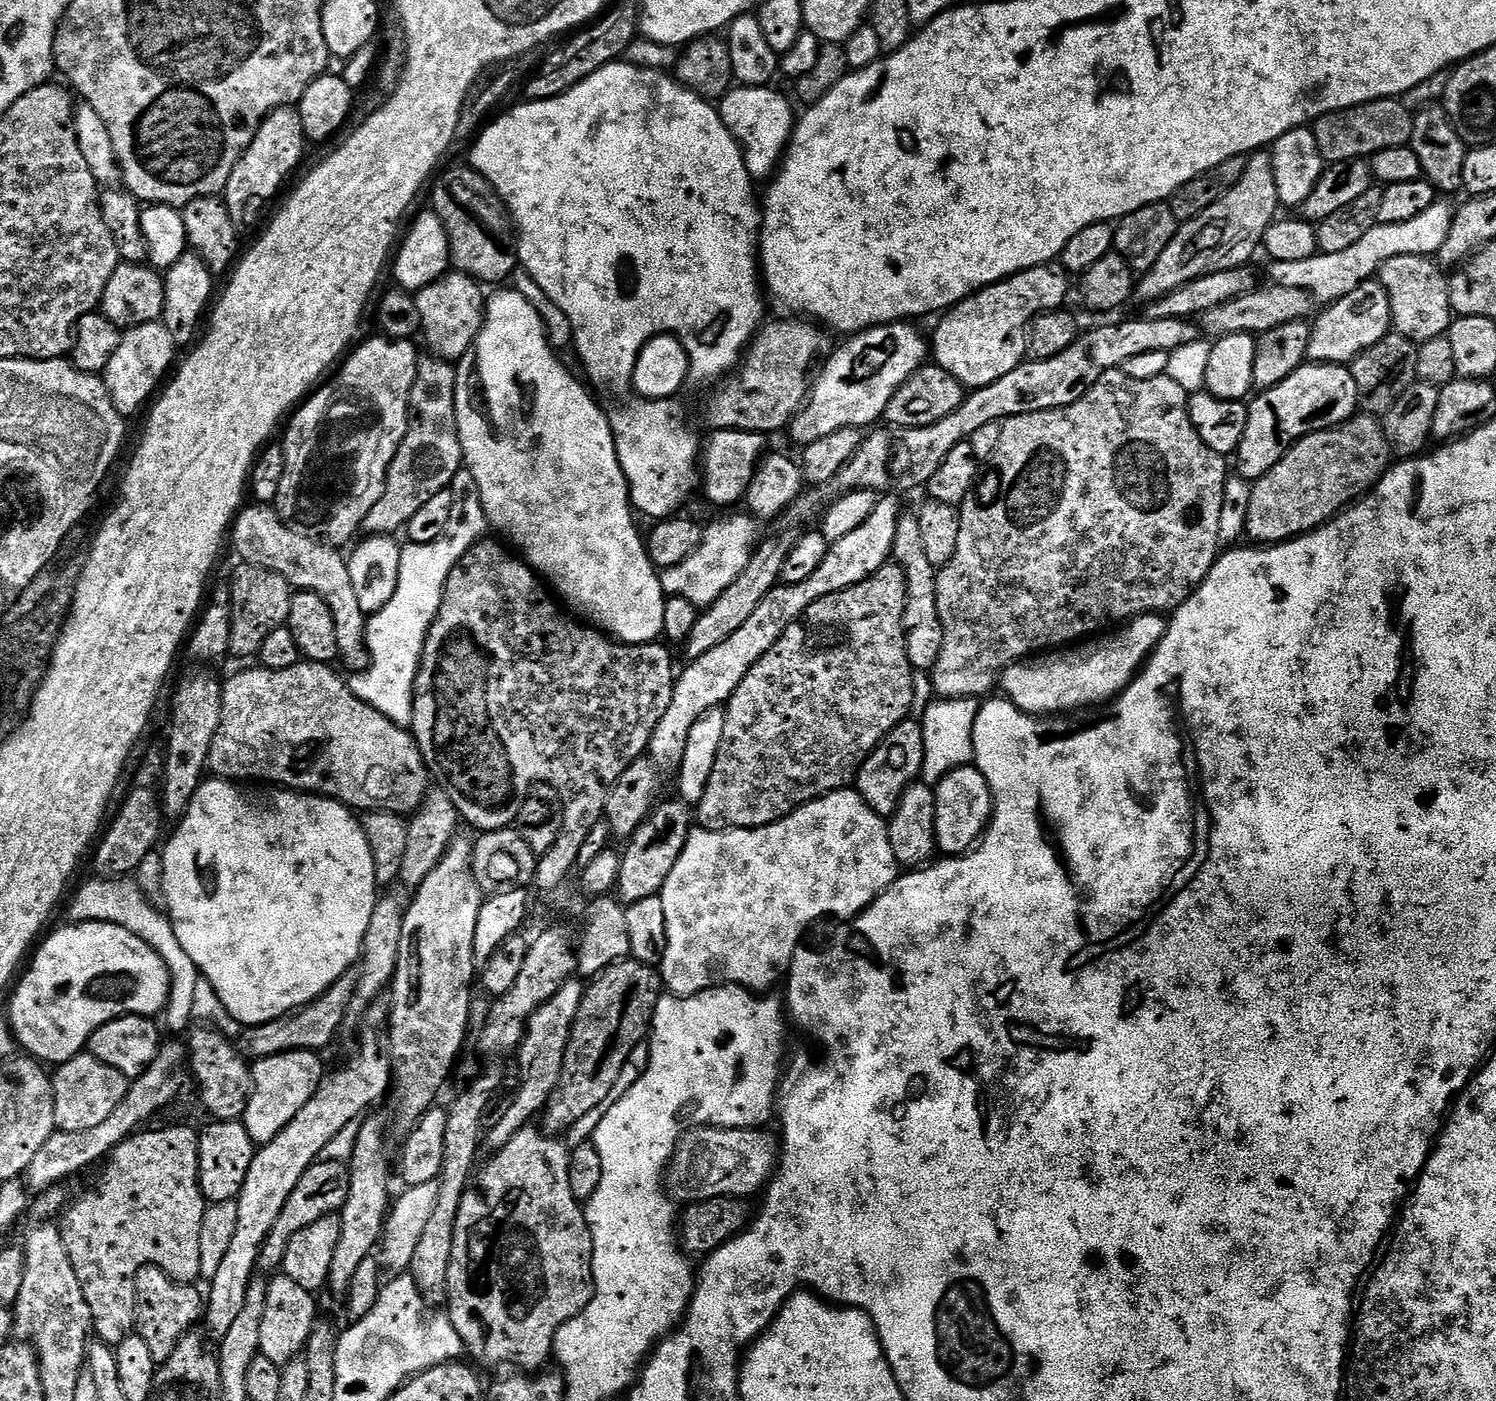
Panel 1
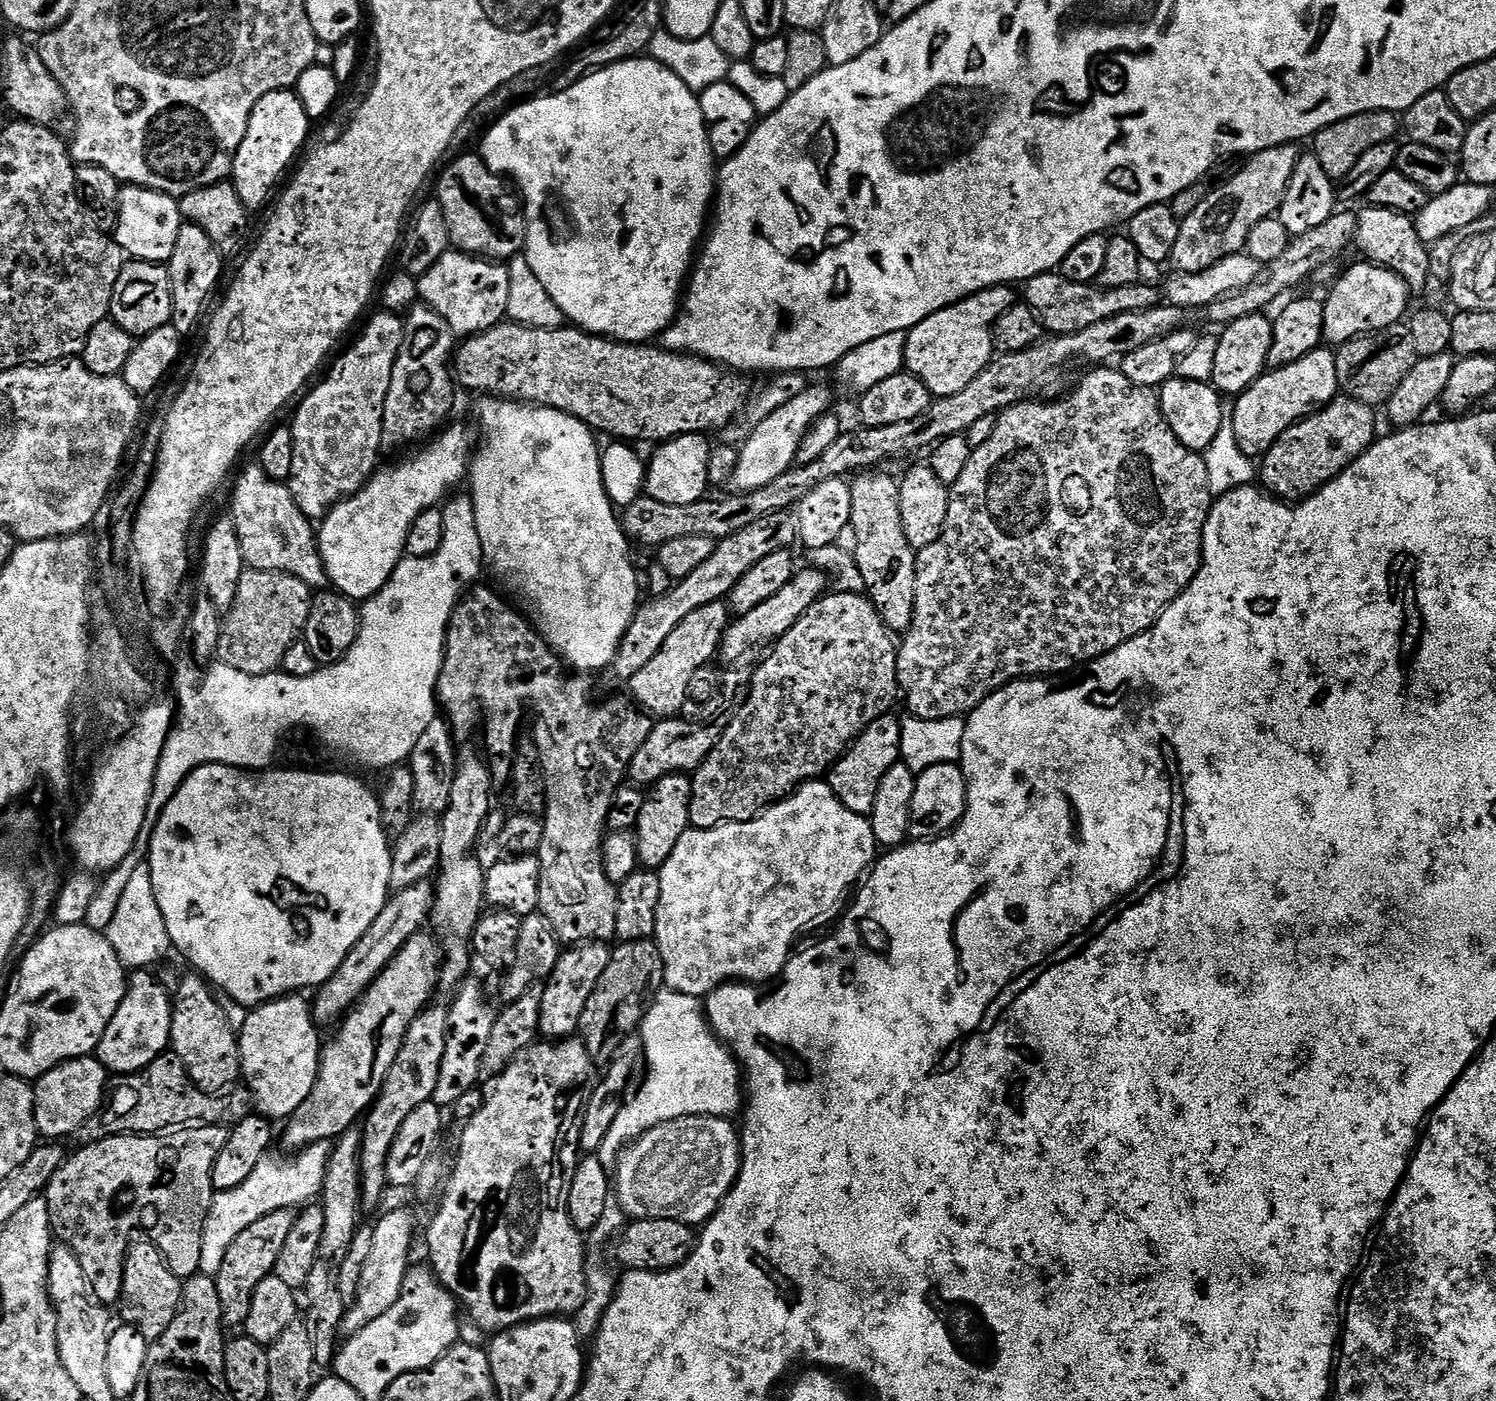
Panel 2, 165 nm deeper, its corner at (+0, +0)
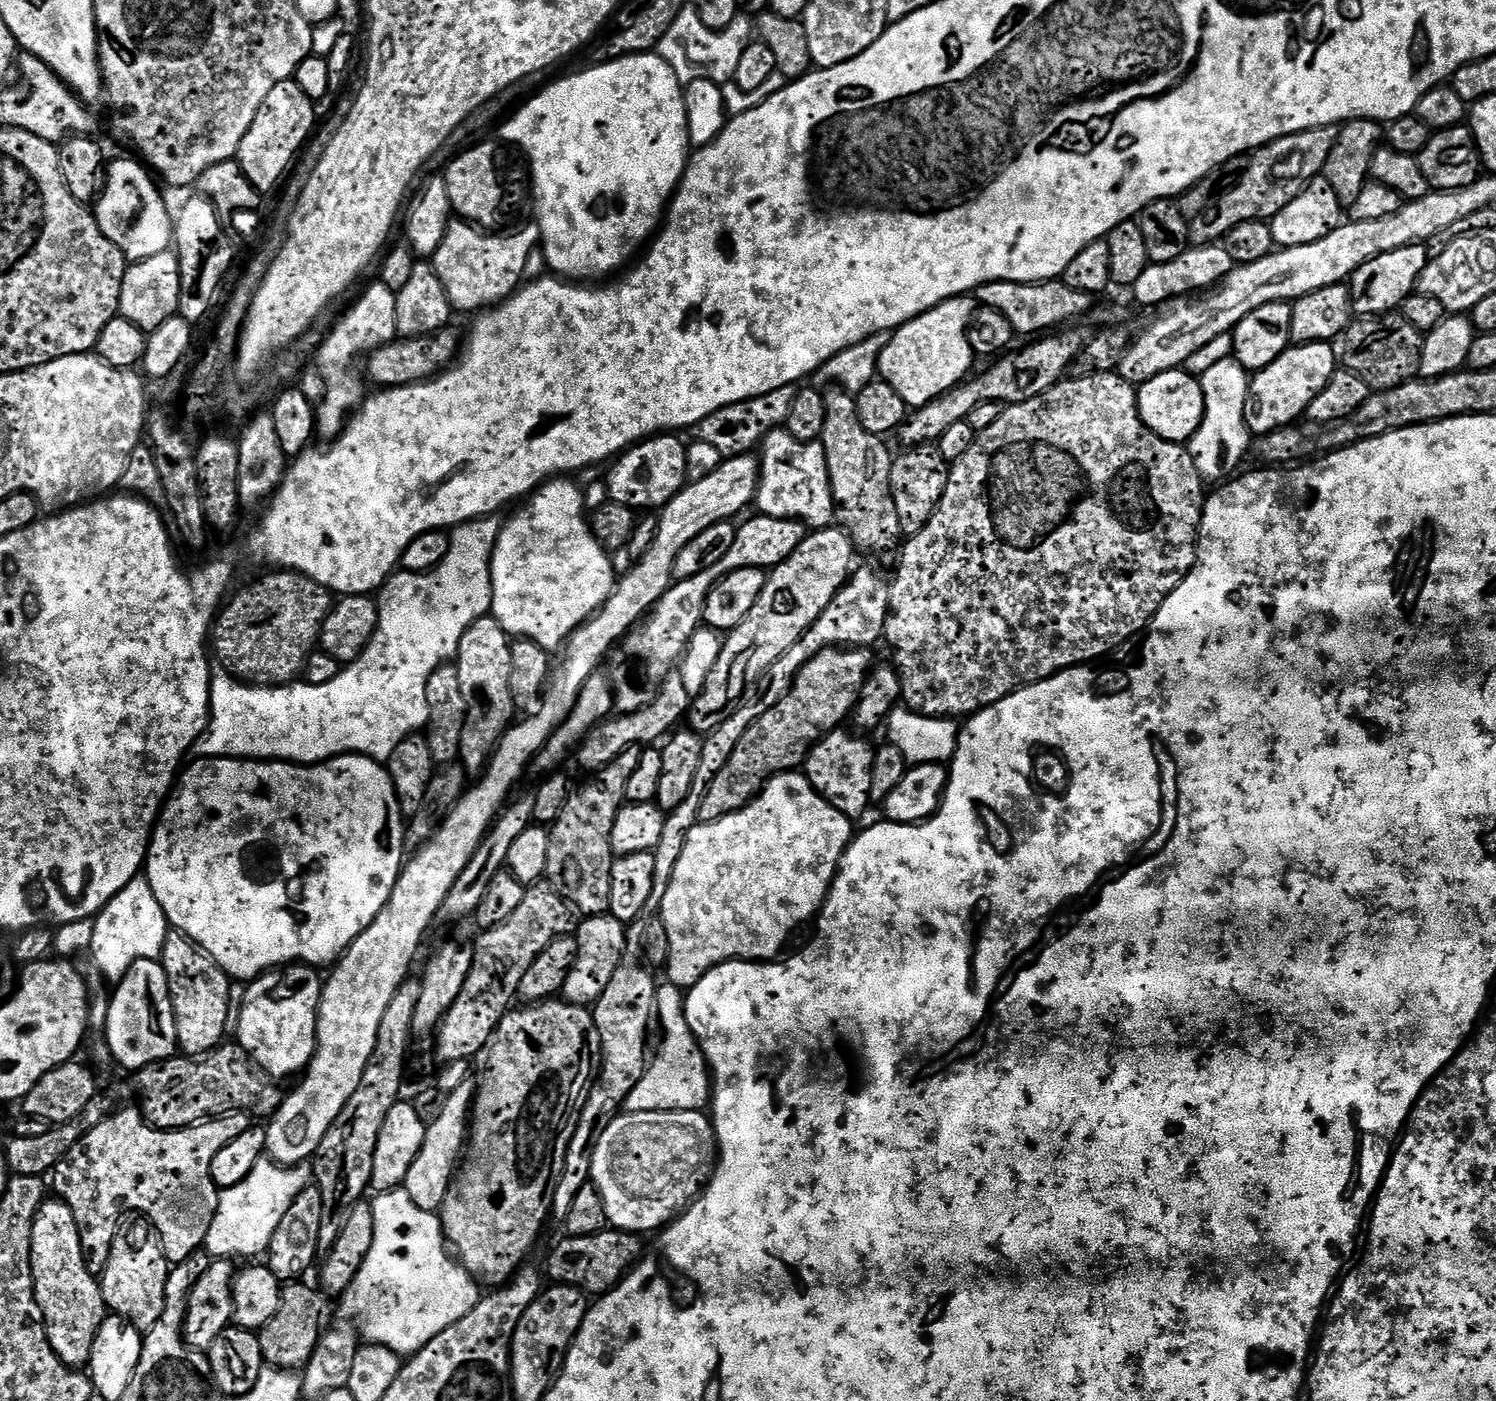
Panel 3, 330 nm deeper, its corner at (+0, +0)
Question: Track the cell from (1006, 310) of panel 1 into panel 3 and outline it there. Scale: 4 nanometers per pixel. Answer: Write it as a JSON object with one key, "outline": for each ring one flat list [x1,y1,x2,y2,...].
{"outline":[[971,295,951,296,950,299,943,300,938,306,934,306,929,312,915,316,910,322,906,322,901,328,891,333,889,345,880,354,878,376,890,386,894,386,894,390,898,390,902,402,906,402,909,409,921,408,931,400,945,396,957,385,963,384,969,373,973,371,971,368,974,353,968,337,968,325,972,323,972,317,977,308,977,301]]}

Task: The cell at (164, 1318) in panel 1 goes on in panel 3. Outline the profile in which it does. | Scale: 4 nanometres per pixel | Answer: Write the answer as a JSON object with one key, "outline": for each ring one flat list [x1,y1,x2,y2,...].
{"outline":[[132,1214,121,1223,110,1258,99,1277,105,1309,141,1330,152,1328,162,1318,170,1265,162,1247,160,1231,143,1214]]}

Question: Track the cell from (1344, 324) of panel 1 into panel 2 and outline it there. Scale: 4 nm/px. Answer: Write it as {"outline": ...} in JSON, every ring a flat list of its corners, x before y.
{"outline":[[1359,263,1341,274,1340,281,1324,300,1324,340,1329,345,1339,346,1367,332,1377,332,1399,324,1409,311,1410,293,1406,282,1398,274,1381,264]]}

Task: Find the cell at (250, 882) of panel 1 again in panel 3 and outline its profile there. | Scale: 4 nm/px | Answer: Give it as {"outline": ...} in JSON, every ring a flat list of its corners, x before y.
{"outline":[[335,756,323,764,289,764,282,760,238,760,235,758,200,758,189,763,179,773,178,783,173,787,165,805,160,809,152,839,148,841,146,875,158,898,158,906,166,914,169,925,183,932,233,981,251,982,265,972,299,962,304,966,331,965,344,955,359,936,378,918,388,904,390,894,400,877,400,869,406,863,406,817,400,812,398,794,387,767,369,756]]}

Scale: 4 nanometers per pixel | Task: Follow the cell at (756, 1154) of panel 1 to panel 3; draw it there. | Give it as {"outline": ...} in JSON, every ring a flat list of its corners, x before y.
{"outline":[[625,1111,598,1138,591,1183,606,1202,606,1218,613,1229,655,1233,700,1199,716,1173,717,1159,716,1129,703,1111]]}

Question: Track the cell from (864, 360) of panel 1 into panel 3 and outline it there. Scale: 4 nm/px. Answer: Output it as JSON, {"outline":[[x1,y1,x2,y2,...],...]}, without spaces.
{"outline":[[747,454,725,459,714,474,697,484,685,484,677,496,659,509,654,546,650,546,641,560,633,563,629,572,619,577,612,597,599,612,568,637,562,648,564,657,558,660,558,667,534,714,525,715,528,716,525,720,517,719,505,732,494,750,492,761,445,816,435,837,400,869,398,882,378,918,374,918,372,925,335,961,333,972,322,984,316,1052,303,1073,304,1081,285,1095,282,1106,266,1124,267,1155,276,1163,295,1166,315,1157,322,1138,326,1138,330,1126,334,1126,338,1114,342,1114,346,1102,350,1102,354,1090,358,1090,358,1082,362,1082,362,1074,374,1054,378,1026,382,1026,386,1006,390,1006,390,998,394,998,396,991,409,979,411,972,408,971,420,952,420,943,432,919,435,921,439,917,442,902,450,894,454,882,458,882,458,874,466,870,489,828,496,823,496,817,509,803,512,787,523,778,524,771,525,774,529,771,532,760,574,710,583,684,598,672,604,655,608,651,611,653,672,587,678,554,682,554,702,530,731,521,736,518,732,516,755,501,762,464,754,456]]}

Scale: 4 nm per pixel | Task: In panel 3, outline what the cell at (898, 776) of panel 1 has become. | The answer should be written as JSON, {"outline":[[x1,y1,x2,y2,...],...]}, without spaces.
{"outline":[[837,730,826,734,814,747,808,751,802,765,802,775,808,779,810,786,834,810,846,814,850,818,857,818,872,804,870,794,870,774,874,774,874,754,876,748,868,740,863,740,855,731,844,732]]}

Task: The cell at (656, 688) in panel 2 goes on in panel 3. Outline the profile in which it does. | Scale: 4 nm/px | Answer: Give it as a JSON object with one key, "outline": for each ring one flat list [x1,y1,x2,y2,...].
{"outline":[[674,670,666,678,666,682,660,688,652,704,647,704,637,712,617,715,615,717,617,720,614,720,615,718,605,719,585,738,575,753,574,760,577,760,588,771,588,774,601,772,608,764,613,764,626,749,652,746,663,741,679,725,676,723,679,720,681,723,687,717,689,707,690,698,686,694,686,686,682,686,679,671]]}

